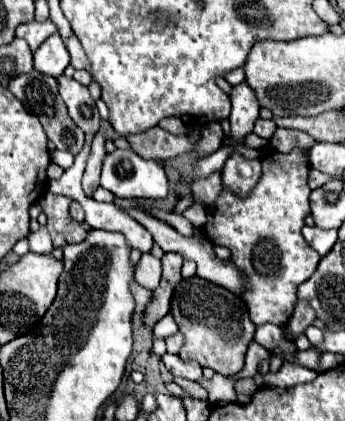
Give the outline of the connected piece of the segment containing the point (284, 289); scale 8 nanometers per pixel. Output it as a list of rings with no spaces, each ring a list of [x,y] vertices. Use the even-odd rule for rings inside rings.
[[[293,148],[289,154],[271,152],[261,158],[263,174],[249,196],[241,198],[221,190],[217,200],[207,210],[207,224],[203,226],[205,238],[211,244],[227,246],[231,250],[231,262],[247,276],[245,304],[251,320],[259,326],[273,322],[285,326],[293,314],[297,302],[297,288],[313,276],[321,256],[309,248],[301,236],[305,216],[311,214],[307,184],[309,176],[309,152]]]

